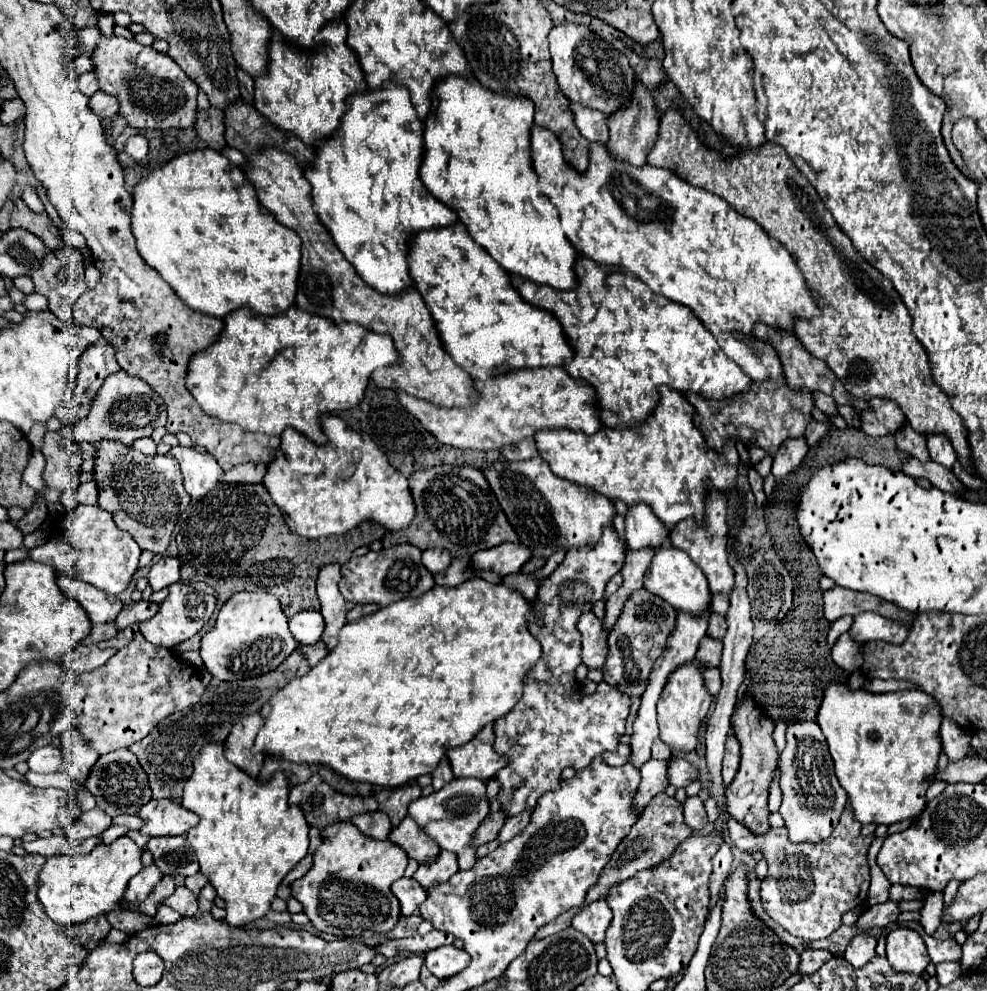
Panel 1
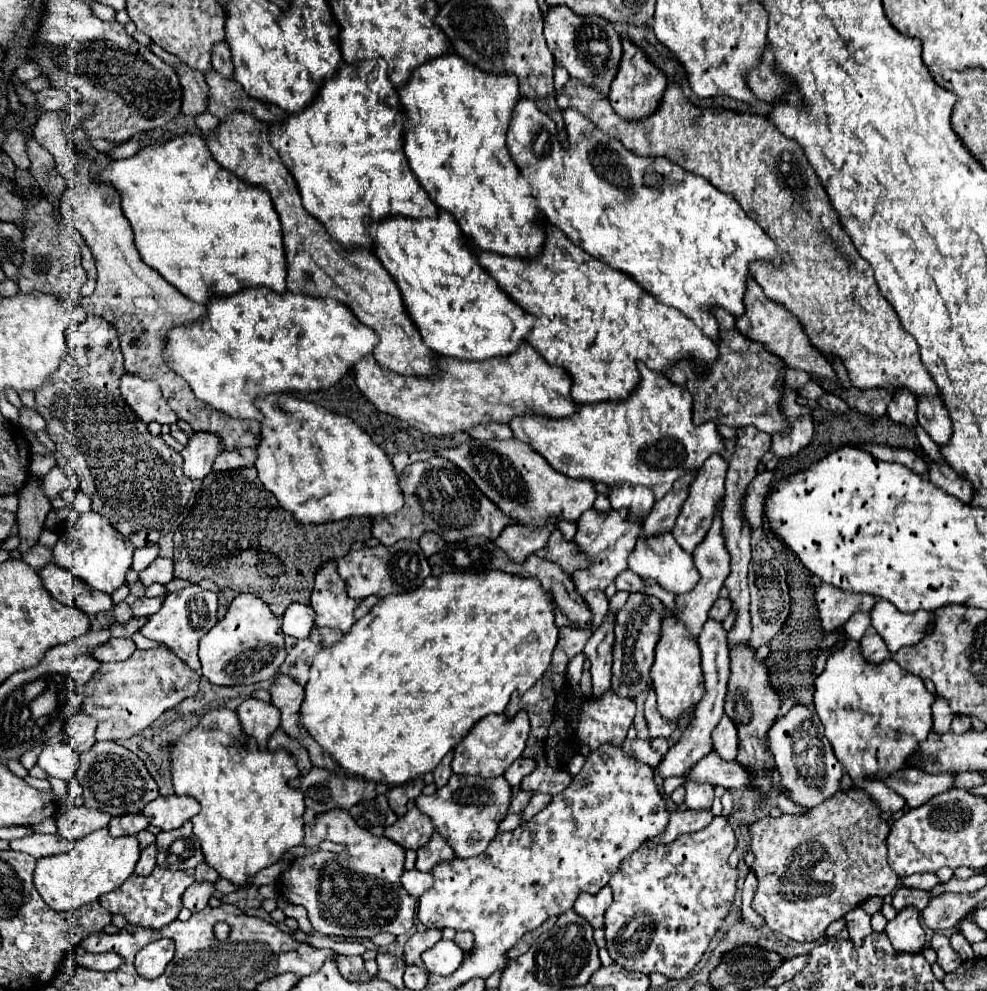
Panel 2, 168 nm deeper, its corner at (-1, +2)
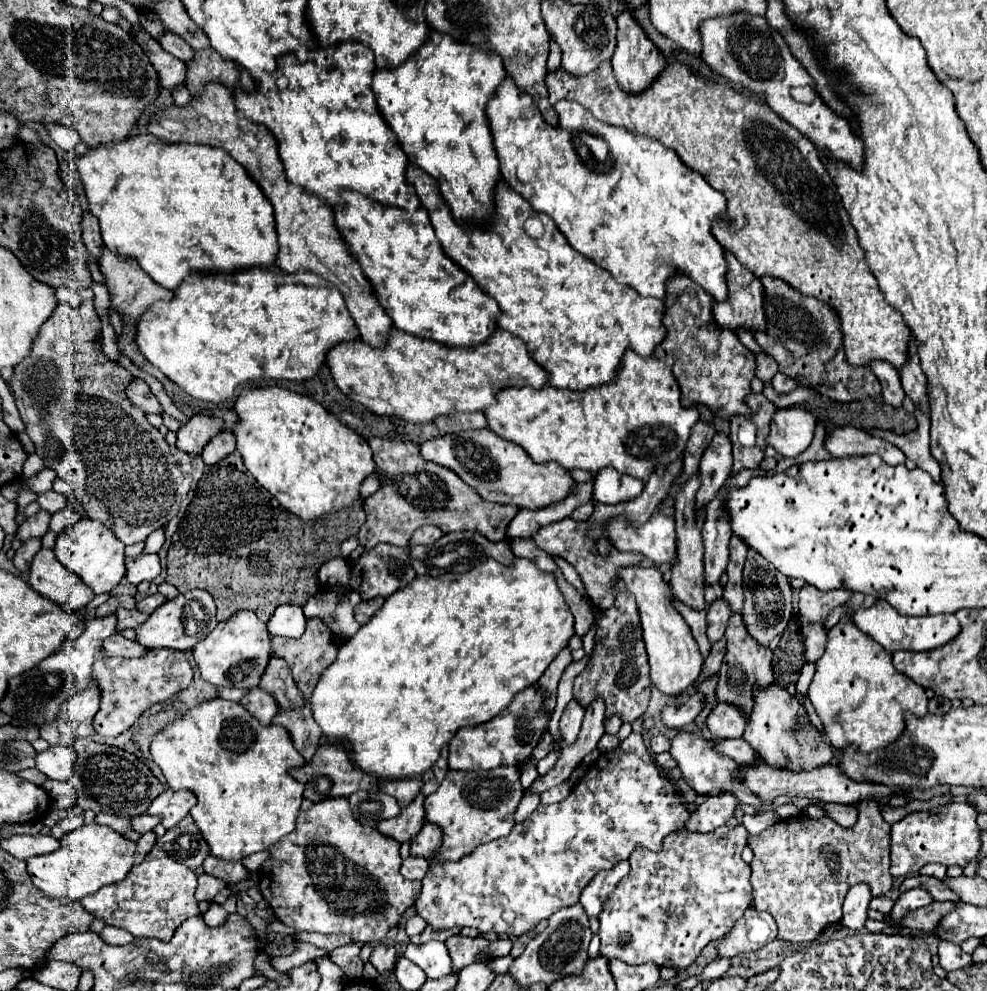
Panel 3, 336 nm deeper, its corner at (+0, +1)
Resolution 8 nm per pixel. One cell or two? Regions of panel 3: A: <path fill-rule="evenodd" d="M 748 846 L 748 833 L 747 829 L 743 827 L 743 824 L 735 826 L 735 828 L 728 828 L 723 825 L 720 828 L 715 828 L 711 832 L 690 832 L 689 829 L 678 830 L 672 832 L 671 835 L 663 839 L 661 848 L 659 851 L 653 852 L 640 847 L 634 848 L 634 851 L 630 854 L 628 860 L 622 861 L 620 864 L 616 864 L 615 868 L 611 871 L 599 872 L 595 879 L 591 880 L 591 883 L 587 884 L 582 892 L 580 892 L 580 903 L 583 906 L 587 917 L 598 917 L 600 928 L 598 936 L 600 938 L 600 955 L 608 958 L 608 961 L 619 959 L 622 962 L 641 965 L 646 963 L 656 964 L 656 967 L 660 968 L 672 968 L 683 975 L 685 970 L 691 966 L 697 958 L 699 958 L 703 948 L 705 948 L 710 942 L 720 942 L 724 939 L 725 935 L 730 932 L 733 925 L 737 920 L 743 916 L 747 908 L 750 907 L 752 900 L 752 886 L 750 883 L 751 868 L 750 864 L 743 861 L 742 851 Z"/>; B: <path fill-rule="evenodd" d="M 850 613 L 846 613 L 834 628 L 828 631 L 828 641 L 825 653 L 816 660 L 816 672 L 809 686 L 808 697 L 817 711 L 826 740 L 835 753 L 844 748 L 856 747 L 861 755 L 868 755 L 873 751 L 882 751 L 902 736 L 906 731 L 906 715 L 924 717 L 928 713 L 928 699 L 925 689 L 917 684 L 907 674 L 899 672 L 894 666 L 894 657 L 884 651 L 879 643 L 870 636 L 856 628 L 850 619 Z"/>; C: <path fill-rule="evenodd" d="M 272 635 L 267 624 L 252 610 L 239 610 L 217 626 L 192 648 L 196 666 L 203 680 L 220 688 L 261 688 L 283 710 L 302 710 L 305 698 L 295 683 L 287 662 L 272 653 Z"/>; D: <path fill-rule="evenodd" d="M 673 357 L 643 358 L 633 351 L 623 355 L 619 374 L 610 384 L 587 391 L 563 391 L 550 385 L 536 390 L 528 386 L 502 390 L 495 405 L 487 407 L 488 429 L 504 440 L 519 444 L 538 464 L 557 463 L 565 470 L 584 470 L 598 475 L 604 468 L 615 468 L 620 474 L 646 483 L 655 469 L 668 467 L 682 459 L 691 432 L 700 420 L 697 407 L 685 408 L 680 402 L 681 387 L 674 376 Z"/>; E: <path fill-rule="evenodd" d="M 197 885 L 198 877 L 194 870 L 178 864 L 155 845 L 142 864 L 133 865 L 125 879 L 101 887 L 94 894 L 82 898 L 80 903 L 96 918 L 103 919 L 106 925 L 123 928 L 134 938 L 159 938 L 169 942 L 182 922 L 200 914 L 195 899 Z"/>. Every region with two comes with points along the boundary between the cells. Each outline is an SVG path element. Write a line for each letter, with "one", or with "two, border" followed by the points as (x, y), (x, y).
A: two, border (628, 860), (628, 871), (610, 894), (599, 916)
B: one
C: two, border (272, 653), (257, 684), (258, 686)
D: one
E: one

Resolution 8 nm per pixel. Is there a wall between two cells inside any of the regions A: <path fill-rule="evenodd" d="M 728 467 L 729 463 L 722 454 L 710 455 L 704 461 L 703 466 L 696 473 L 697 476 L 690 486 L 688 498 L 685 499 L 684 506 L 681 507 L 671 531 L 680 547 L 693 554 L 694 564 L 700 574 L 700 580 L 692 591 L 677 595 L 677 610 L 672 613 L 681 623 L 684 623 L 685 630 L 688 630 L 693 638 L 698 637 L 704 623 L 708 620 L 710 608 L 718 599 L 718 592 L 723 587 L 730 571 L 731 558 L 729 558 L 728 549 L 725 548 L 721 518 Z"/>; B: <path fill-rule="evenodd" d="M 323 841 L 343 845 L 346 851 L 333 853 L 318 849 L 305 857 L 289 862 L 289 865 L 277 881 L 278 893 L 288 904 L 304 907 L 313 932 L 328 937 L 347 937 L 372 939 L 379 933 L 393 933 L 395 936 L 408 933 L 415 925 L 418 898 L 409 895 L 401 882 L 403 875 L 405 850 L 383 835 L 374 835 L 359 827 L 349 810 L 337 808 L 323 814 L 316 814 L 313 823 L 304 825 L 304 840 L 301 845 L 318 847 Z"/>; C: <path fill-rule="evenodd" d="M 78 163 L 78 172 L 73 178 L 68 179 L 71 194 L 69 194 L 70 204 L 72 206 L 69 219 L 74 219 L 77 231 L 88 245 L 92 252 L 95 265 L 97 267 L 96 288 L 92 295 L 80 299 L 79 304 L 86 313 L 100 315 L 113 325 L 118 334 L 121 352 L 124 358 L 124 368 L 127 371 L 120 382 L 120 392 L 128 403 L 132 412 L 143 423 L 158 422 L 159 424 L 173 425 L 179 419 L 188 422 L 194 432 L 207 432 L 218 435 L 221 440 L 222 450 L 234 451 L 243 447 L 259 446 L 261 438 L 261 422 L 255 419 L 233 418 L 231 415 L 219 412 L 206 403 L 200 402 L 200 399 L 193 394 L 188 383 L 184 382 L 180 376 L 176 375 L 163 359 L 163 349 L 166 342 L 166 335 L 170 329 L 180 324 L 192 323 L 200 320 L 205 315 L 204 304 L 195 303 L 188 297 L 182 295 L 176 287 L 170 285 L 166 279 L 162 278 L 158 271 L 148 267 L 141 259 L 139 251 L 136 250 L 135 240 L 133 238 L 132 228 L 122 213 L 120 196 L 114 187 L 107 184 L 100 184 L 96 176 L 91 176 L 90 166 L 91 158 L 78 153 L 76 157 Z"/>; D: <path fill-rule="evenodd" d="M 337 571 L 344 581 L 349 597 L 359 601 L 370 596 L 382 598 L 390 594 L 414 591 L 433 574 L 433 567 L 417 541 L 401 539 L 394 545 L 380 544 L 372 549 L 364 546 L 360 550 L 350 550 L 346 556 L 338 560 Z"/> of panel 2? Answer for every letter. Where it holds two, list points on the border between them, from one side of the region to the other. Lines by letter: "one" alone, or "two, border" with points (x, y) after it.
A: two, border (722, 500), (715, 506), (712, 522), (703, 539), (694, 548), (692, 553)
B: one
C: two, border (127, 373), (130, 372), (140, 378), (151, 379), (159, 387), (163, 399), (178, 419)
D: one

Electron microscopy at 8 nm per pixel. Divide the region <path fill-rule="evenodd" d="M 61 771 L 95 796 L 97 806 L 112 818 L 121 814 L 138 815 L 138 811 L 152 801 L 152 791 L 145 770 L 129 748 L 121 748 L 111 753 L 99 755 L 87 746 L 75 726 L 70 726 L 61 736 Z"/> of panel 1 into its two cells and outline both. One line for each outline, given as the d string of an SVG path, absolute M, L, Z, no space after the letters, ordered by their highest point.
M70 726L61 736L62 766L61 771L76 782L79 789L86 785L91 768L100 755L87 746L75 726Z
M129 748L103 754L96 761L84 789L95 796L97 806L112 818L121 814L138 815L138 811L152 801L152 791L145 770Z

